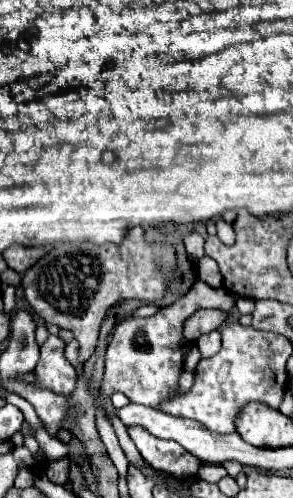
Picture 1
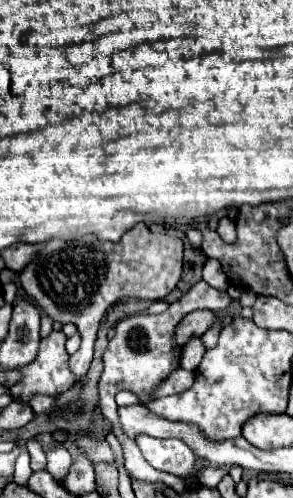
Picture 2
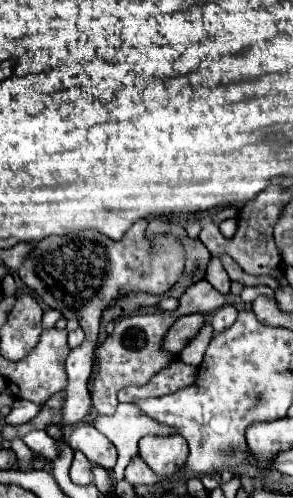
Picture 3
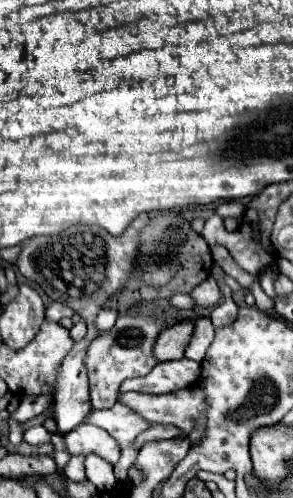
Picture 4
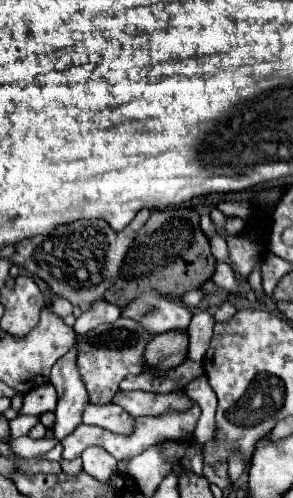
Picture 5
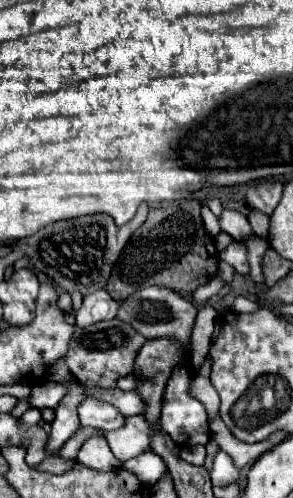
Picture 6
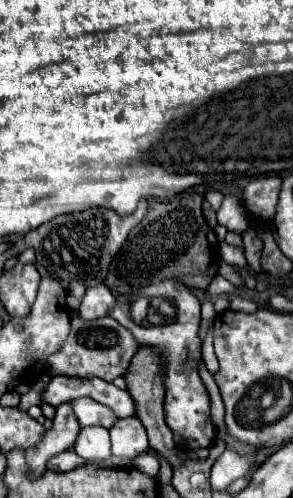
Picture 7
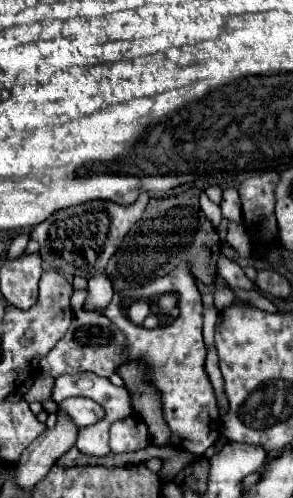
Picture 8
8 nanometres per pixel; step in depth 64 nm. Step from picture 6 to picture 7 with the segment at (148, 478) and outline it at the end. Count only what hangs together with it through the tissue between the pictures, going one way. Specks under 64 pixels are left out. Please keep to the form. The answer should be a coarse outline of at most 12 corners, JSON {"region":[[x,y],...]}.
{"region":[[142,454],[132,462],[134,468],[156,476],[160,462],[156,456]]}

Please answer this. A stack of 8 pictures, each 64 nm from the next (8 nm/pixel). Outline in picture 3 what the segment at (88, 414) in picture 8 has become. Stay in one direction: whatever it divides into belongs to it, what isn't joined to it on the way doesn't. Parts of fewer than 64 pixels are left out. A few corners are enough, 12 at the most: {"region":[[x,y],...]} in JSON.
{"region":[[118,404],[94,426],[118,448],[116,480],[138,454],[146,434],[166,436],[174,428],[144,416],[134,404]]}

